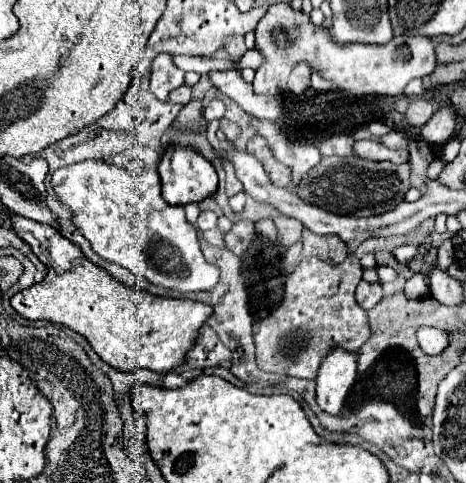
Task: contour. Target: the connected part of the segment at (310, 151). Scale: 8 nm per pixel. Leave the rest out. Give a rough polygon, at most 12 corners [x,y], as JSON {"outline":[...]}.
{"outline":[[254,121],[274,157],[292,169],[292,189],[322,161],[312,143],[290,141],[270,121]]}

